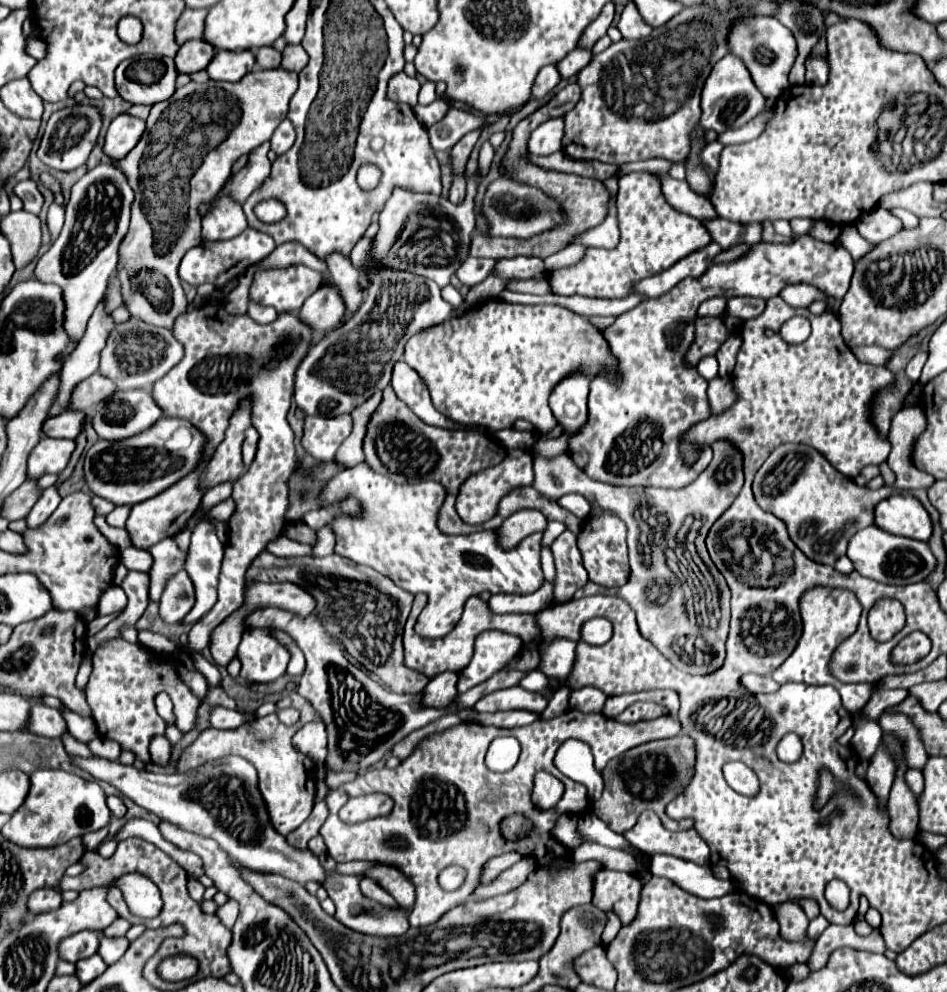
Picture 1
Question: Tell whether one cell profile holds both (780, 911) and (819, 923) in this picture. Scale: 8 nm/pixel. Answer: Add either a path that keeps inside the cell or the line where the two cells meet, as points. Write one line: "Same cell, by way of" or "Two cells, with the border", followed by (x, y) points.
Two cells, with the border (808, 940), (806, 932), (810, 920)

